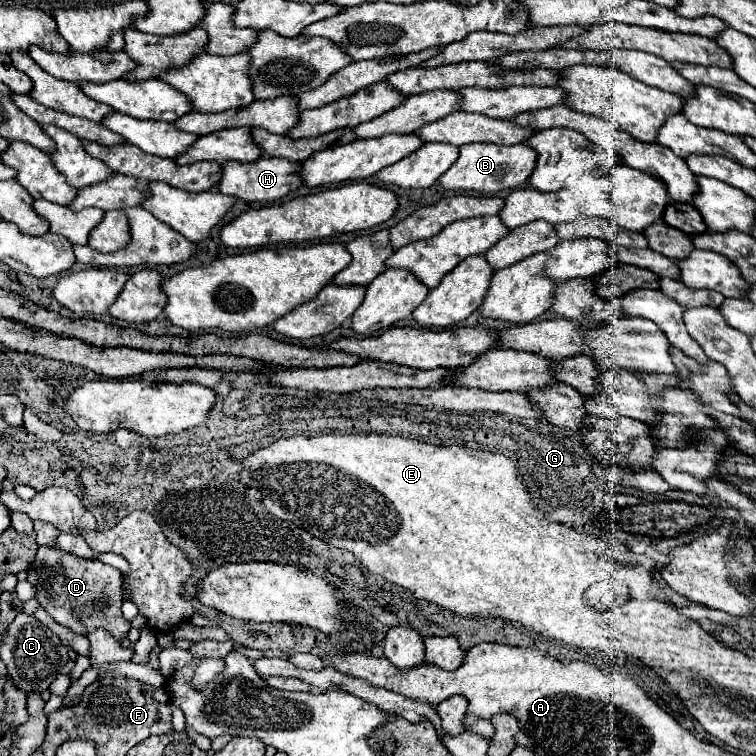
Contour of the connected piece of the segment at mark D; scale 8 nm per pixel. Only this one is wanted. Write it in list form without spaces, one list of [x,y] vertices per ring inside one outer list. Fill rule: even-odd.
[[[38,547],[36,559],[28,571],[28,581],[38,587],[36,599],[48,611],[48,615],[74,633],[86,635],[102,627],[112,631],[114,639],[120,641],[130,631],[130,623],[120,611],[122,573],[112,565],[106,565],[98,559],[80,559],[52,547]]]

